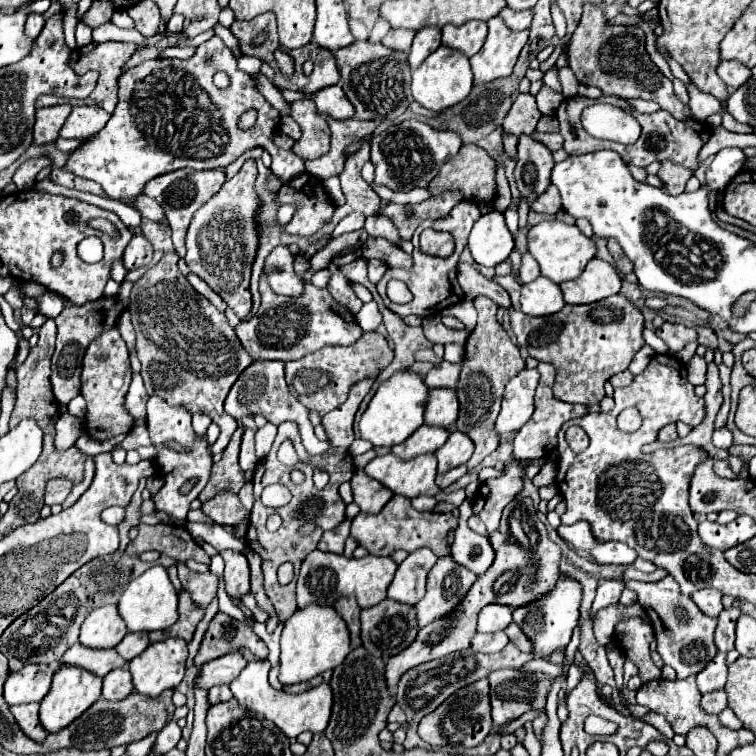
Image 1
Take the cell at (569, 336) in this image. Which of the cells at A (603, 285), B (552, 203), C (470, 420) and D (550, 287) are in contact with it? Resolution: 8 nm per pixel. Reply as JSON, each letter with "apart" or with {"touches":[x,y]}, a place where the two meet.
{"A":{"touches":[592,302]},"B":"apart","C":{"touches":[486,298]},"D":{"touches":[542,315]}}

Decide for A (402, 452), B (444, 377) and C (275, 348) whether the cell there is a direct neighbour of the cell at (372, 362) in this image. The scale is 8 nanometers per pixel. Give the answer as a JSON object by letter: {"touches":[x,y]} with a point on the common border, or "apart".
{"A":"apart","B":"apart","C":{"touches":[324,347]}}

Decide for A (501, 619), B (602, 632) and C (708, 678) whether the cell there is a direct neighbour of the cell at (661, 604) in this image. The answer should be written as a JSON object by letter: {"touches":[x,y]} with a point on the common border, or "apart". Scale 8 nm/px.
{"A":"apart","B":{"touches":[641,606]},"C":{"touches":[707,664]}}

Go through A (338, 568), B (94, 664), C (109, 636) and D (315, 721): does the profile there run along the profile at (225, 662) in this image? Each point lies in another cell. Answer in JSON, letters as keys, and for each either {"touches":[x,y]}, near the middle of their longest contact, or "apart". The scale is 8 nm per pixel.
{"A":"apart","B":"apart","C":"apart","D":{"touches":[238,675]}}

